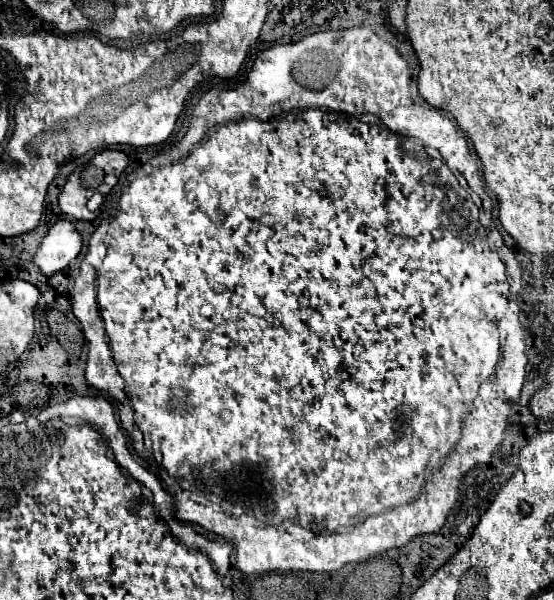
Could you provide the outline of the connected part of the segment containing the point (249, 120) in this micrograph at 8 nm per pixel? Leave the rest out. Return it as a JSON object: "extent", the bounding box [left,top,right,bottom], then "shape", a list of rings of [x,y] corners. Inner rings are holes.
{"extent":[70,27,528,575],"shape":[[[352,27],[352,29],[344,29],[344,31],[320,31],[320,33],[314,33],[314,35],[304,37],[304,39],[298,41],[298,43],[274,45],[274,47],[270,47],[270,49],[266,49],[266,51],[260,51],[258,57],[256,57],[256,63],[254,63],[252,71],[248,73],[248,79],[246,79],[246,83],[244,83],[242,87],[228,89],[228,91],[208,91],[208,93],[204,93],[204,95],[200,97],[200,101],[198,101],[198,105],[194,107],[194,113],[192,113],[190,129],[188,129],[183,139],[169,151],[160,153],[146,162],[153,167],[158,167],[158,169],[154,169],[154,171],[150,173],[151,168],[145,164],[141,164],[138,165],[133,172],[126,173],[125,178],[121,179],[120,177],[119,181],[123,181],[124,183],[129,183],[136,178],[140,179],[132,181],[132,183],[126,187],[126,191],[122,193],[122,197],[120,197],[120,209],[118,209],[118,215],[114,217],[114,221],[113,212],[115,212],[116,207],[106,212],[104,205],[102,210],[102,221],[89,241],[88,252],[80,264],[80,274],[74,280],[74,287],[70,293],[72,313],[74,313],[76,319],[80,321],[82,331],[84,331],[84,337],[86,337],[86,341],[88,341],[86,381],[88,381],[92,387],[110,393],[110,397],[114,399],[114,403],[116,403],[116,407],[118,407],[118,415],[120,415],[120,419],[122,419],[122,427],[128,431],[130,437],[134,435],[134,429],[137,428],[142,431],[144,445],[142,445],[140,437],[138,437],[138,441],[136,441],[136,437],[132,437],[132,439],[134,439],[134,445],[138,447],[138,443],[140,443],[140,447],[142,447],[142,449],[136,449],[136,451],[138,451],[140,455],[152,451],[152,455],[156,457],[156,461],[158,461],[160,465],[164,465],[164,469],[168,471],[168,475],[170,475],[174,481],[182,481],[182,489],[190,489],[190,492],[181,490],[176,494],[176,519],[186,521],[186,523],[202,525],[208,533],[214,533],[214,535],[218,535],[218,537],[230,541],[230,543],[236,547],[236,567],[238,567],[242,573],[246,573],[246,575],[252,575],[252,573],[268,573],[268,571],[314,571],[314,573],[338,571],[338,569],[342,569],[346,563],[364,561],[364,559],[368,559],[368,557],[372,557],[372,555],[376,555],[376,553],[380,553],[380,551],[386,551],[386,549],[392,549],[392,547],[402,547],[404,543],[408,543],[408,541],[410,541],[412,537],[416,537],[416,535],[438,531],[438,529],[444,525],[448,511],[450,511],[450,509],[454,507],[454,503],[456,503],[456,489],[460,486],[460,477],[462,477],[470,467],[474,467],[476,463],[488,463],[492,451],[494,451],[496,445],[503,440],[505,430],[508,426],[508,416],[511,411],[511,406],[514,402],[518,401],[520,389],[522,389],[522,385],[524,385],[524,375],[526,375],[526,369],[524,369],[524,367],[526,367],[528,363],[525,339],[528,333],[519,320],[520,308],[518,293],[520,289],[522,289],[522,269],[518,261],[514,259],[512,250],[504,243],[502,247],[493,247],[493,249],[490,249],[490,245],[488,245],[488,241],[486,241],[486,229],[488,229],[488,233],[496,231],[494,225],[492,225],[492,197],[490,197],[490,193],[486,193],[486,185],[484,185],[484,181],[482,181],[482,177],[480,177],[478,163],[470,157],[470,149],[468,149],[466,139],[462,137],[462,133],[452,125],[452,121],[450,121],[444,113],[440,113],[438,109],[434,109],[434,107],[430,107],[430,105],[416,105],[416,103],[410,99],[408,85],[410,85],[408,63],[398,55],[398,51],[396,51],[390,43],[386,43],[384,39],[380,39],[380,37],[378,37],[372,29],[368,29],[368,27]],[[452,173],[456,177],[458,177],[458,173],[460,173],[460,175],[468,181],[470,189],[472,189],[474,193],[480,195],[480,199],[482,199],[482,225],[484,225],[486,229],[482,229],[482,225],[480,225],[478,207],[474,205],[470,193],[464,191],[464,189],[460,187],[458,179],[456,179]],[[434,213],[438,213],[440,231],[430,233],[430,225],[434,225],[434,217],[436,217]],[[472,399],[474,399],[474,401],[470,413],[468,413],[469,417],[464,422],[464,427],[462,427],[462,421],[464,421],[464,417],[466,417],[464,411],[466,411],[466,407],[472,403]]]}

